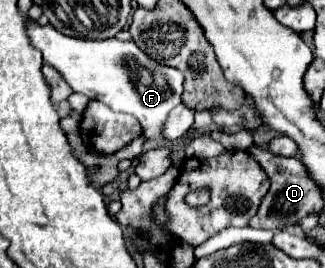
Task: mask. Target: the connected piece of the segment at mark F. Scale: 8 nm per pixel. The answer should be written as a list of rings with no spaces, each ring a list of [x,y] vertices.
[[[28,20],[26,24],[32,46],[42,52],[46,64],[64,76],[74,92],[84,94],[90,100],[104,102],[114,112],[132,114],[138,118],[148,140],[160,138],[158,130],[162,128],[164,118],[182,102],[184,74],[178,68],[154,62],[132,40],[120,42],[116,38],[108,38],[104,42],[84,42],[60,34],[50,24],[38,26],[34,20]]]

